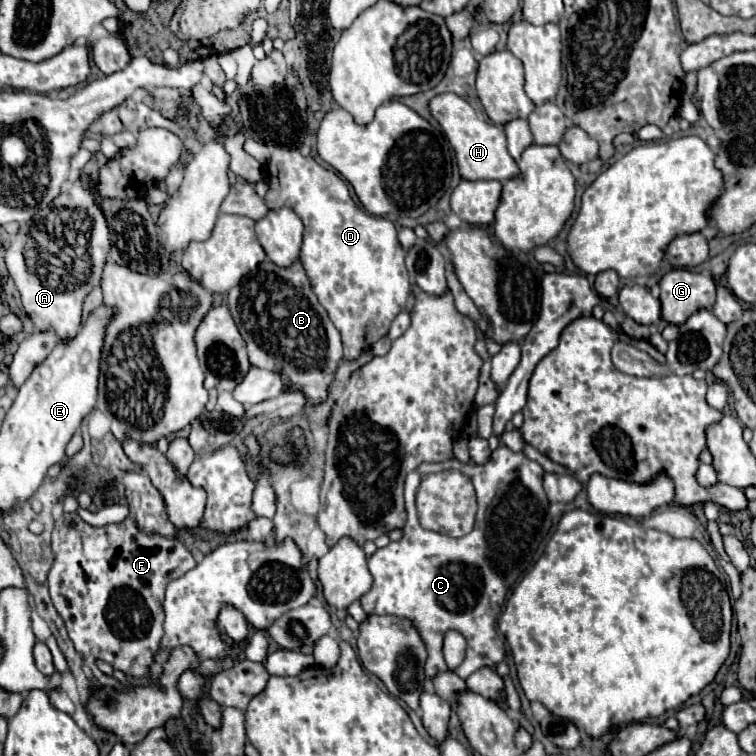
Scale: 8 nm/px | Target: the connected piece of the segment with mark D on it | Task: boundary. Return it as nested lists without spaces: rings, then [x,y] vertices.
[[[276,148],[266,162],[266,182],[268,192],[264,202],[270,210],[290,208],[298,214],[304,224],[304,244],[300,252],[300,262],[308,274],[312,292],[318,296],[320,304],[326,308],[334,326],[342,336],[344,360],[356,360],[366,348],[388,334],[390,322],[398,312],[406,308],[410,296],[408,270],[404,266],[406,250],[400,246],[396,228],[388,218],[372,216],[358,208],[352,200],[346,182],[332,170],[320,166],[312,156],[302,156],[292,148]]]

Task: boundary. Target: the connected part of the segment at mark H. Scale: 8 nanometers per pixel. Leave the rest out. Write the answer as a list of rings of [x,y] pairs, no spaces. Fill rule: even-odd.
[[[438,94],[430,102],[432,116],[440,122],[442,130],[446,132],[446,138],[450,140],[454,152],[456,152],[456,162],[460,176],[466,180],[510,180],[520,174],[514,158],[506,150],[506,138],[504,130],[500,130],[494,124],[488,124],[486,120],[480,120],[476,116],[476,110],[462,100],[456,94]]]

